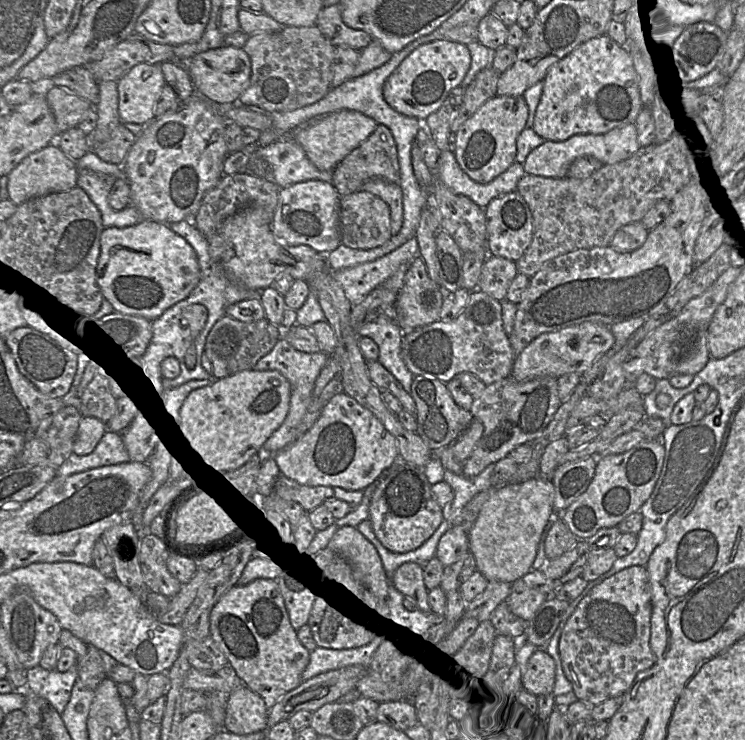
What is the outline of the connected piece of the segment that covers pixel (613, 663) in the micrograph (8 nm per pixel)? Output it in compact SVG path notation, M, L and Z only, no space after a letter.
M630 566L595 586L578 604L567 621L559 641L559 654L566 678L578 700L591 705L622 696L639 672L651 668L655 655L650 647L652 594L645 566Z

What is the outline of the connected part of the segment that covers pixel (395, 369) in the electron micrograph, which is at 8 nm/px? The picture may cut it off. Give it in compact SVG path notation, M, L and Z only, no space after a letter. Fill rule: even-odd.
M382 314L375 321L362 326L358 330L358 335L360 337L369 337L378 345L378 361L410 394L414 375L408 370L401 356L403 331L397 322Z

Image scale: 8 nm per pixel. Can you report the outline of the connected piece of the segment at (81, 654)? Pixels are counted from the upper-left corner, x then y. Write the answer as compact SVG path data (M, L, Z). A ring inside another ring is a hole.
M65 629L60 633L58 644L63 648L70 648L77 654L78 679L86 688L95 691L107 677L99 650Z

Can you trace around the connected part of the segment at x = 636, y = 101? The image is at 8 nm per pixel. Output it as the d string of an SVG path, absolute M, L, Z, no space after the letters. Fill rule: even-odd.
M605 34L581 44L547 72L533 130L551 142L565 141L575 135L604 134L634 124L643 107L638 76L628 52Z

